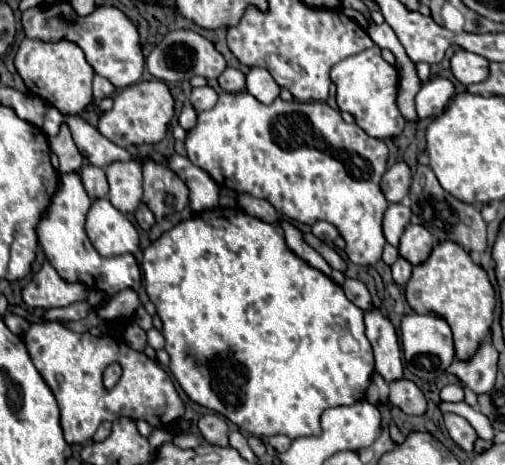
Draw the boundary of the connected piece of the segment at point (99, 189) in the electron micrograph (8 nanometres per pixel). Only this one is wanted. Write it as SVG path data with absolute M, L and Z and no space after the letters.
M86 164L80 170L80 178L82 178L82 184L92 200L104 198L108 194L108 182L106 182L106 174L102 168Z

